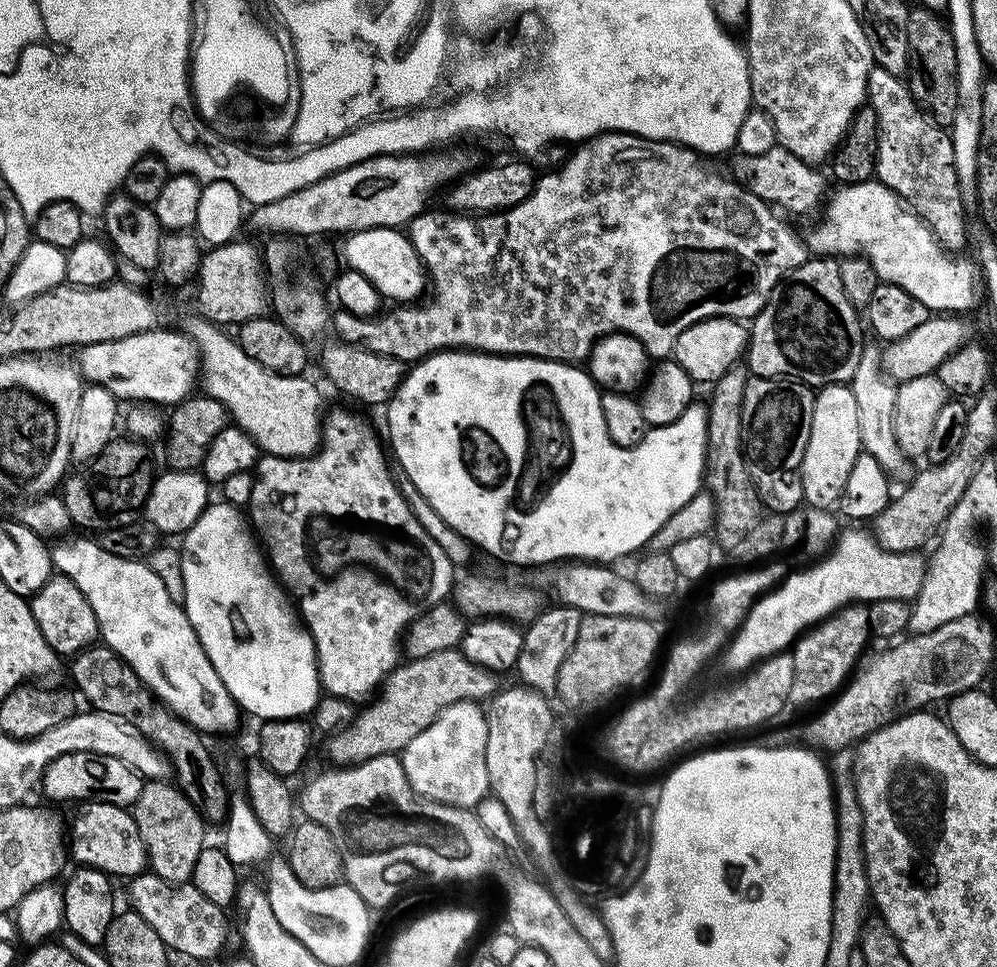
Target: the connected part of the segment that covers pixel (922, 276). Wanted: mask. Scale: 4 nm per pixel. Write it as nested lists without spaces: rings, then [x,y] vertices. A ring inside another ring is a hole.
[[[875,178],[864,180],[861,184],[840,184],[837,189],[836,193],[833,194],[832,192],[831,195],[827,197],[826,203],[823,205],[822,213],[824,212],[824,221],[822,221],[809,236],[806,236],[806,243],[813,253],[819,254],[824,258],[843,258],[863,254],[874,266],[874,270],[878,273],[883,283],[902,286],[902,290],[906,290],[906,294],[914,294],[914,298],[918,298],[918,302],[922,302],[922,306],[926,306],[936,314],[964,314],[967,308],[975,306],[976,276],[978,280],[977,265],[973,263],[971,259],[968,261],[966,257],[960,256],[964,254],[953,254],[951,251],[946,250],[944,245],[940,243],[940,239],[924,225],[924,221],[920,219],[919,215],[917,215],[913,209],[909,208],[908,205],[900,199],[898,194],[894,194],[894,190],[890,190],[882,181]]]

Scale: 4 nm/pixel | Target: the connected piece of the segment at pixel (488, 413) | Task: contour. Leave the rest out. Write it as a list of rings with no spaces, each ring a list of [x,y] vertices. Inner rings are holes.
[[[475,350],[436,352],[405,371],[404,381],[388,401],[387,443],[394,460],[396,455],[400,463],[399,471],[448,527],[494,559],[504,564],[551,565],[567,561],[572,558],[567,556],[575,552],[588,552],[589,561],[616,562],[612,560],[620,560],[631,552],[639,553],[648,546],[666,520],[701,491],[708,449],[708,410],[703,403],[692,402],[675,422],[649,427],[638,446],[623,448],[614,443],[606,430],[601,395],[601,389],[587,371],[568,362],[540,360],[536,356],[494,356]],[[532,380],[548,380],[556,388],[556,396],[564,404],[564,416],[572,424],[572,436],[576,436],[576,464],[556,484],[554,498],[545,502],[540,512],[519,516],[512,512],[512,483],[516,472],[520,472],[520,456],[524,456],[520,392]]]

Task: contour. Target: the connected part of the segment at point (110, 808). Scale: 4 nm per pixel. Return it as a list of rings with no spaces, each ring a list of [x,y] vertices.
[[[88,802],[81,808],[84,809],[72,820],[72,828],[70,824],[70,856],[71,859],[73,856],[77,860],[75,862],[77,865],[102,870],[109,878],[117,878],[116,876],[131,878],[140,875],[149,867],[147,848],[138,832],[138,826],[135,825],[135,818],[128,808],[119,808],[116,804],[99,802]]]

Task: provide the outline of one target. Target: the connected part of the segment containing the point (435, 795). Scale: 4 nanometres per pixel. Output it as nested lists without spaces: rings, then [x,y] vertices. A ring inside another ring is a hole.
[[[463,700],[448,706],[426,730],[412,738],[400,754],[407,780],[416,793],[428,800],[473,809],[490,790],[486,741],[488,724],[481,703]]]

